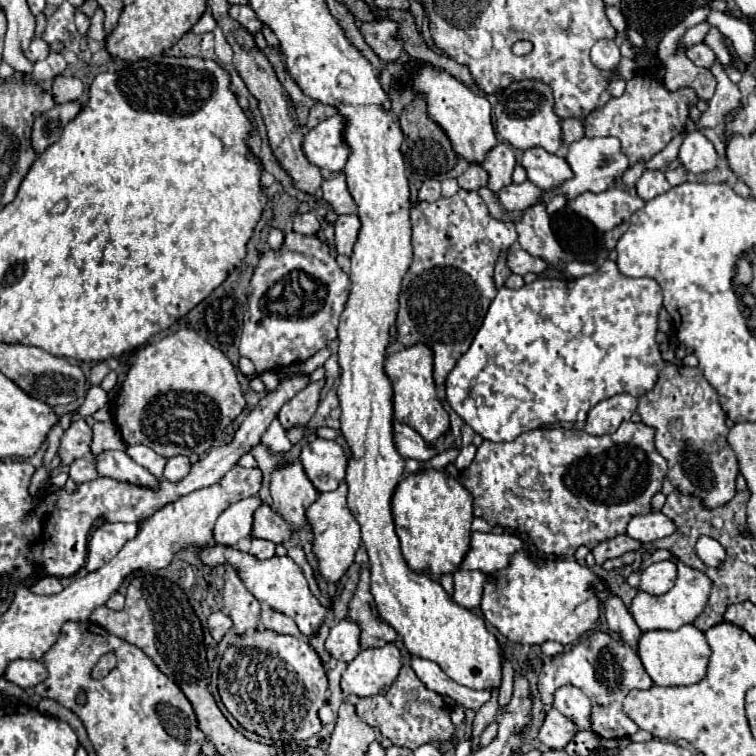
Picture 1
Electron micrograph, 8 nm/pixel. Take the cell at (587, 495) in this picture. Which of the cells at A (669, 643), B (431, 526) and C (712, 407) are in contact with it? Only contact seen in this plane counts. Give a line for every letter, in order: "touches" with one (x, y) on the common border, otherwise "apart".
A: apart
B: touches (469, 492)
C: touches (656, 448)

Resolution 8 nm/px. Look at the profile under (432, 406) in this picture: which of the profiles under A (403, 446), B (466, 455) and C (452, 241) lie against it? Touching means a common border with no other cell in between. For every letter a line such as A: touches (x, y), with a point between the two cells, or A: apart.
A: touches (416, 431)
B: apart
C: touches (432, 359)

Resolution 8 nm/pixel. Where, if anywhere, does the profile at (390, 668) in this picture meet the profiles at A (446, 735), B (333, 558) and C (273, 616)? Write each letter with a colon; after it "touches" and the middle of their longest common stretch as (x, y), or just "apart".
A: touches (387, 688)
B: apart
C: apart

